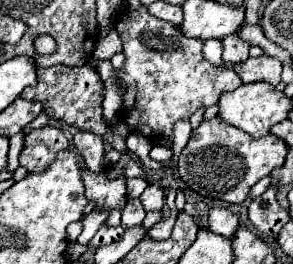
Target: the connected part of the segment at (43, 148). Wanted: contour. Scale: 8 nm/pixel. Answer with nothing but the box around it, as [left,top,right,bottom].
[19,125,69,173]

